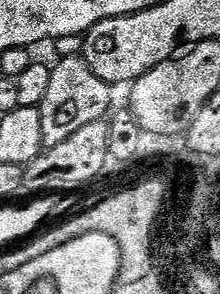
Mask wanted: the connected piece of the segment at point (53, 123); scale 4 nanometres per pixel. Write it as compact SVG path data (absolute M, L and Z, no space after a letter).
M81 55L62 56L59 61L58 65L55 63L50 69L52 79L47 92L44 93L44 102L38 105L44 133L44 149L60 146L60 142L72 138L72 134L84 130L84 126L92 126L92 122L106 120L106 111L114 100L115 89L108 82L104 82L104 78L96 78L96 74L92 74L92 66L88 66L88 62Z

